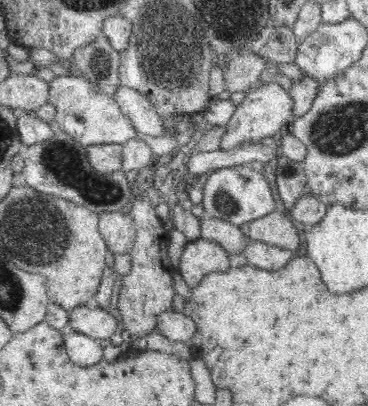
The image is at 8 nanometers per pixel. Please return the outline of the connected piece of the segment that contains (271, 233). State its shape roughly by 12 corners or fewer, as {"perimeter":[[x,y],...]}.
{"perimeter":[[274,210],[243,223],[252,240],[291,250],[300,247],[303,227]]}

